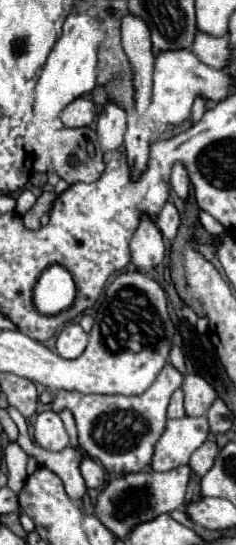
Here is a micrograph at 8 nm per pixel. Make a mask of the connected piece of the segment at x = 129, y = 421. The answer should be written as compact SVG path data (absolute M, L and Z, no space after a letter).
M167 362L165 368L159 372L157 380L137 396L101 396L101 394L81 394L59 390L53 404L53 410L59 412L69 408L77 422L79 432L79 446L95 460L99 460L109 472L115 474L129 474L141 472L151 466L155 444L163 436L167 424L167 406L171 394L181 388L183 374Z

